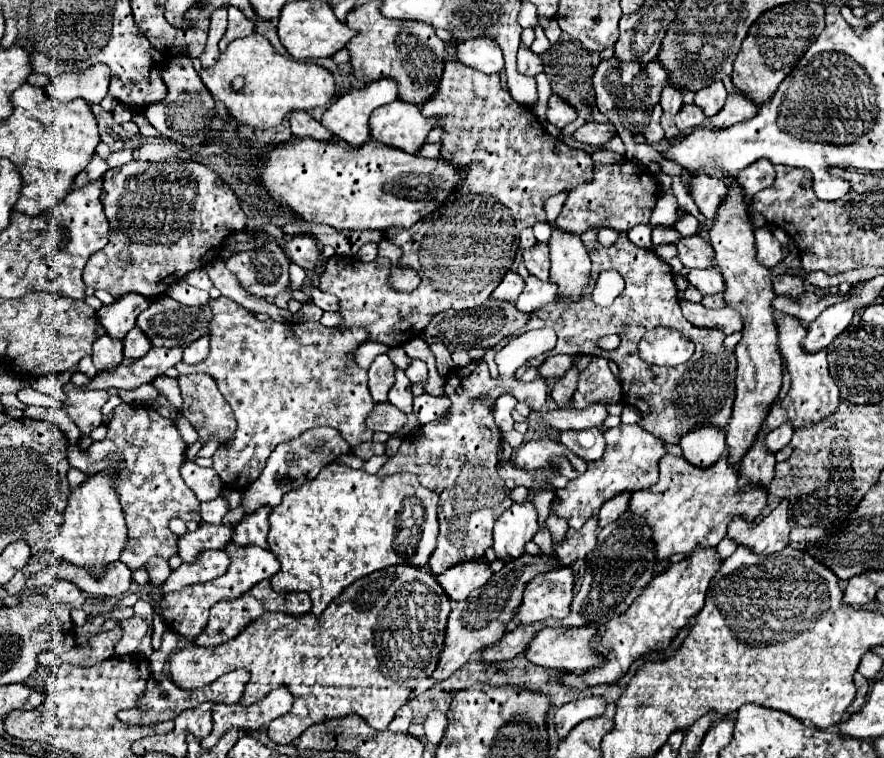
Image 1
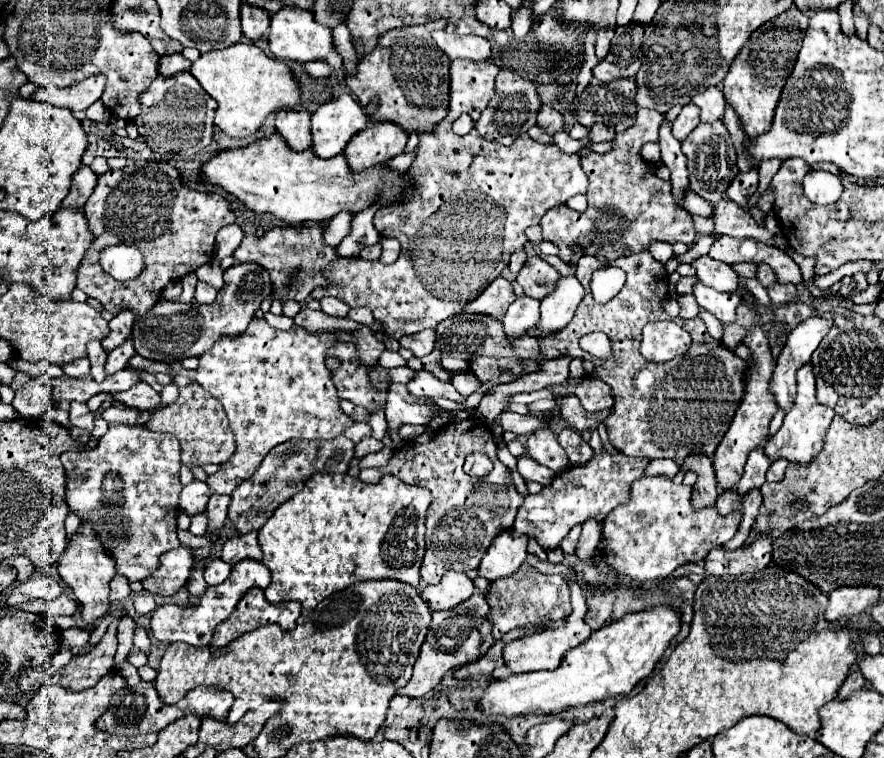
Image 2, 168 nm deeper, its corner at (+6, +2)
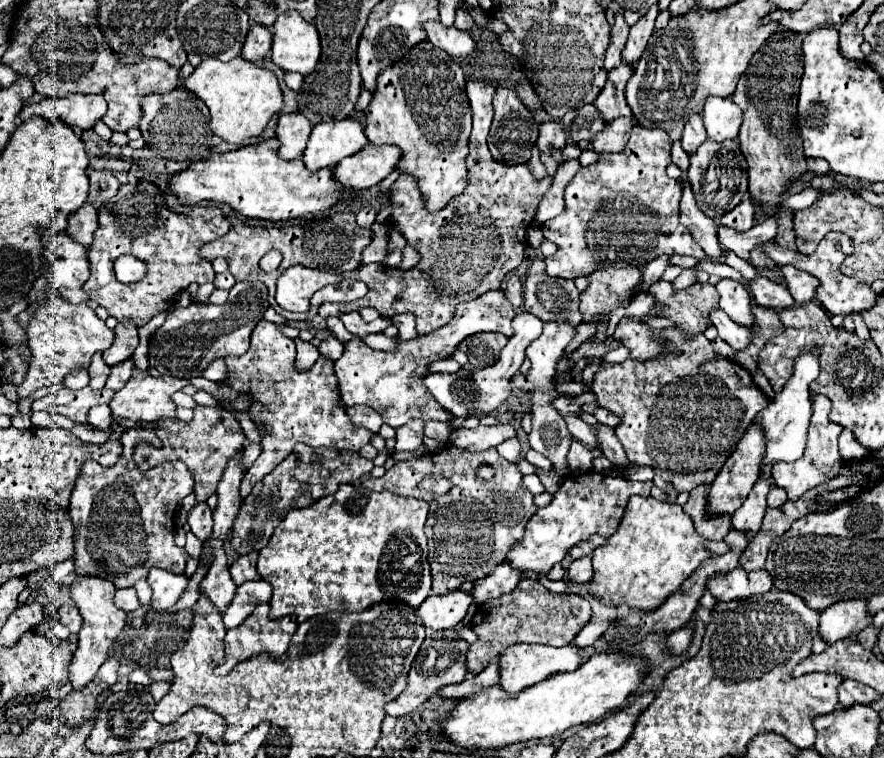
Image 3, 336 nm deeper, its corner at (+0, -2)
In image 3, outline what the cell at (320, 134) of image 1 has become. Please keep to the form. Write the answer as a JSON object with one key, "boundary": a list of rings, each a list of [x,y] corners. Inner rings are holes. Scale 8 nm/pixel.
{"boundary":[[[281,114],[277,128],[275,128],[275,138],[281,142],[279,146],[279,156],[283,160],[295,160],[303,156],[305,144],[311,134],[311,122],[301,114]]]}

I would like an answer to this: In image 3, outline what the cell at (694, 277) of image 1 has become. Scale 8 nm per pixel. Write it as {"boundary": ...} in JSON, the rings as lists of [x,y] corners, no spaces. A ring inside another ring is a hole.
{"boundary":[[[715,310],[711,312],[711,322],[713,326],[719,330],[719,338],[725,340],[733,350],[741,350],[749,346],[751,340],[751,332],[747,332],[747,328],[735,324],[723,310]]]}

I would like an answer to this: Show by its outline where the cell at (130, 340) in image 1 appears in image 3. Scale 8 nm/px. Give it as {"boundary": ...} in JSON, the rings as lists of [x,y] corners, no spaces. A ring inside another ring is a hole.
{"boundary":[[[125,360],[125,362],[117,364],[117,366],[113,366],[111,374],[109,374],[107,382],[105,382],[105,386],[111,388],[111,390],[123,388],[127,384],[127,380],[131,378],[131,372],[133,372],[133,360]]]}

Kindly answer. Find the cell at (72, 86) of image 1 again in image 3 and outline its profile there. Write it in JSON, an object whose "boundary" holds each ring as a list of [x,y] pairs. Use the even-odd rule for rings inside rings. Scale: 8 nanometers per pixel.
{"boundary":[[[69,94],[65,98],[45,98],[39,104],[25,106],[19,112],[19,124],[27,118],[41,116],[55,124],[67,124],[79,130],[91,130],[97,120],[101,120],[107,112],[107,102],[103,96],[85,96],[85,94]]]}

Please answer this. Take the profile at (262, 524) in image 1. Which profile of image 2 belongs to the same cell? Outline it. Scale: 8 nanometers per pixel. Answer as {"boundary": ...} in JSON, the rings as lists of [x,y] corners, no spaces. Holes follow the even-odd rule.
{"boundary":[[[249,532],[245,536],[233,536],[229,540],[225,540],[223,544],[223,552],[221,552],[221,558],[227,562],[227,564],[235,564],[243,558],[255,558],[255,560],[261,560],[261,546],[257,542],[257,532]]]}

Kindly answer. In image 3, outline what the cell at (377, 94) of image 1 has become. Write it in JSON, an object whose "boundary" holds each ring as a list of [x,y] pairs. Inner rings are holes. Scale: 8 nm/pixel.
{"boundary":[[[345,118],[339,122],[325,122],[313,128],[303,152],[303,162],[311,172],[335,168],[343,158],[353,156],[367,144],[369,140],[357,120]]]}

